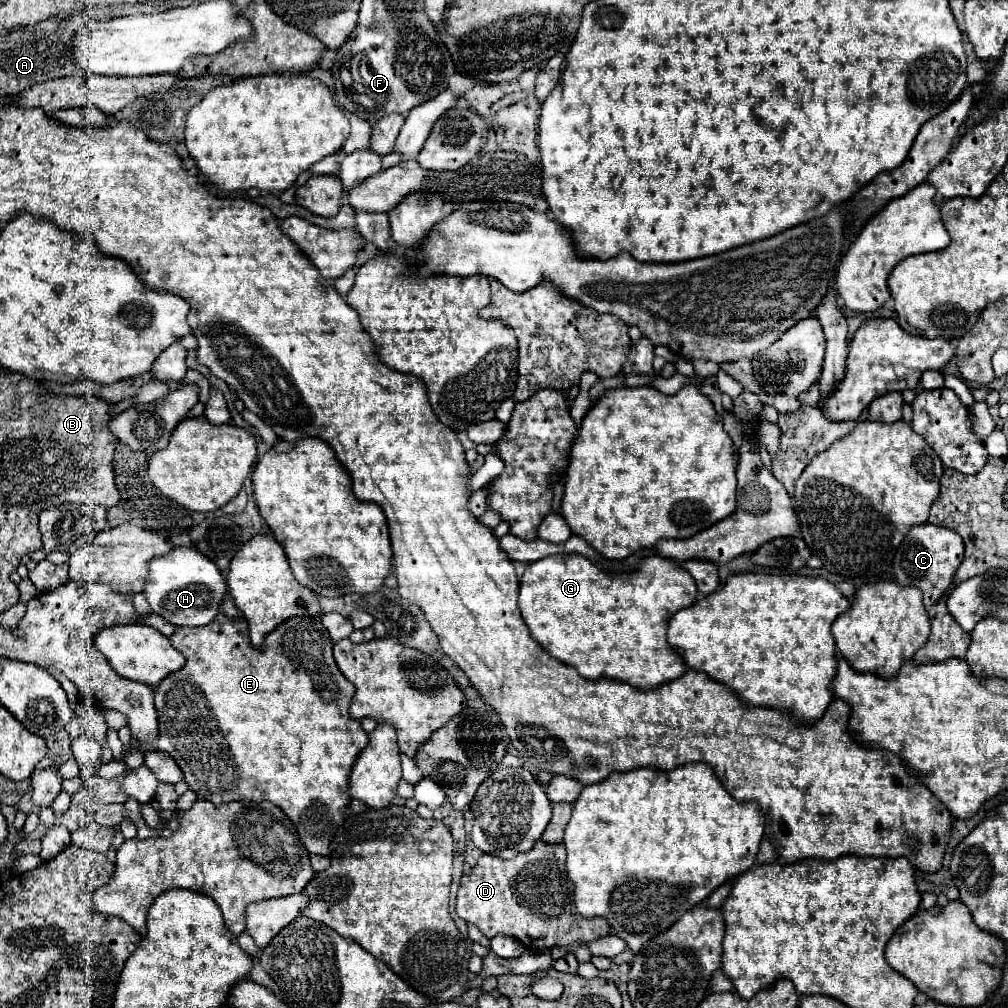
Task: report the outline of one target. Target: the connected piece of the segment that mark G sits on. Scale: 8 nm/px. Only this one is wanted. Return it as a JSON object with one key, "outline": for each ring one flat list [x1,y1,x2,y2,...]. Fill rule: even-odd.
{"outline":[[558,554,542,558,526,568,520,582,518,606,532,636,560,662,574,666,590,680,612,678,646,690,678,678,688,670,680,654,668,644,666,628,668,616,672,618,678,610,692,606,696,600,696,582,692,582,686,570,666,558,648,558,638,572,610,574,580,554]]}

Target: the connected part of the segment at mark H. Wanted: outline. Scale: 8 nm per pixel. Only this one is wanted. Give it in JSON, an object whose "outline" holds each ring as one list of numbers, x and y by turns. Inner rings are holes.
{"outline":[[176,546,176,550,168,552,166,556,154,558,150,562,150,572,146,580,146,598,154,610,154,614,162,616,174,626,206,626,216,618,220,612,224,594,228,586,220,572,220,568,210,560,204,558,194,548]]}

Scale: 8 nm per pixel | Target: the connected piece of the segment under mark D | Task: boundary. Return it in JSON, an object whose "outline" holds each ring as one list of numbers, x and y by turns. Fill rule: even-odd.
{"outline":[[538,840,530,852,512,860,484,854,476,866,462,876,456,898,456,914,478,926,486,938,498,934,518,938,530,952,550,950,554,946,570,946,574,942,592,942,608,936,610,926,604,918,582,918,564,904,566,892,566,850,562,844,546,844]]}

